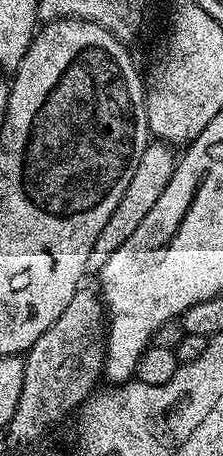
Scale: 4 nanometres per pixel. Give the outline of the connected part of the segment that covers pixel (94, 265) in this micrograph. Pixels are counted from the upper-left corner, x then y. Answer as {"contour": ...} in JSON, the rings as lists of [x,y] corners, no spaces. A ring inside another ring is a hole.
{"contour":[[[160,140],[148,141],[145,152],[141,152],[141,160],[137,160],[137,172],[133,172],[133,180],[129,180],[129,188],[125,188],[125,196],[121,196],[117,208],[113,210],[113,216],[109,216],[105,228],[101,230],[101,236],[97,236],[97,244],[93,244],[93,252],[89,252],[88,271],[98,272],[105,260],[109,260],[109,256],[113,256],[113,252],[117,252],[117,248],[121,248],[121,244],[125,244],[125,240],[129,240],[129,236],[141,228],[141,220],[149,216],[149,211],[153,204],[157,204],[161,192],[165,192],[165,186],[169,184],[176,165],[177,154],[170,145]]]}

